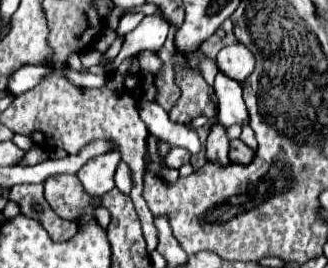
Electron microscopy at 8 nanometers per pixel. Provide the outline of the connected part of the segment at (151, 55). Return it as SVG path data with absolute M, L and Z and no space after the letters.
M149 50L139 52L139 62L141 62L141 68L145 68L145 70L149 70L153 74L159 72L159 68L161 68L161 60L157 58L155 52L149 52Z

